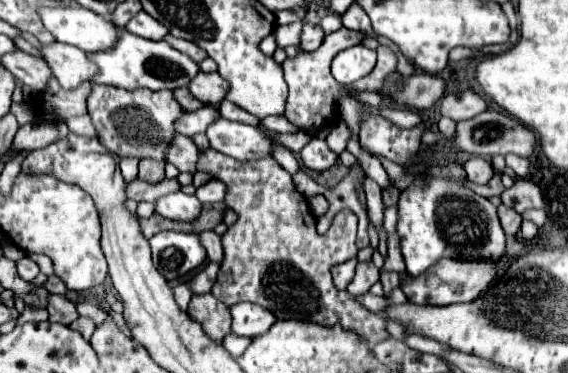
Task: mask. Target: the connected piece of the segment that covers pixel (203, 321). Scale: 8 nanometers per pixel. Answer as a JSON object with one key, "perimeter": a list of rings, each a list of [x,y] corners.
{"perimeter":[[[194,295],[190,299],[188,311],[190,319],[194,319],[196,323],[202,325],[202,331],[206,331],[206,335],[216,341],[218,345],[222,345],[222,339],[232,333],[230,325],[230,309],[220,303],[218,299],[214,299],[214,295]]]}

